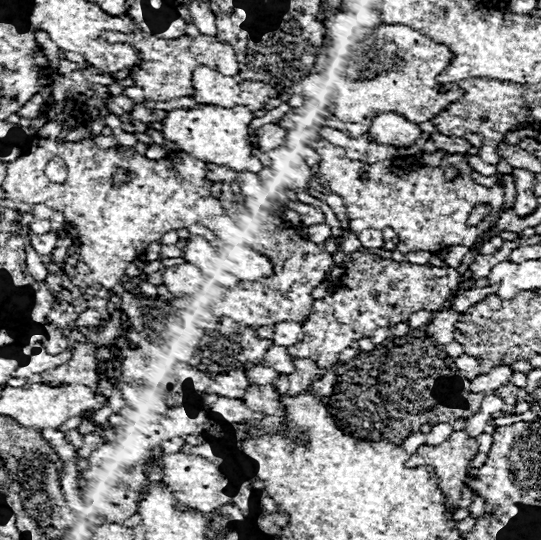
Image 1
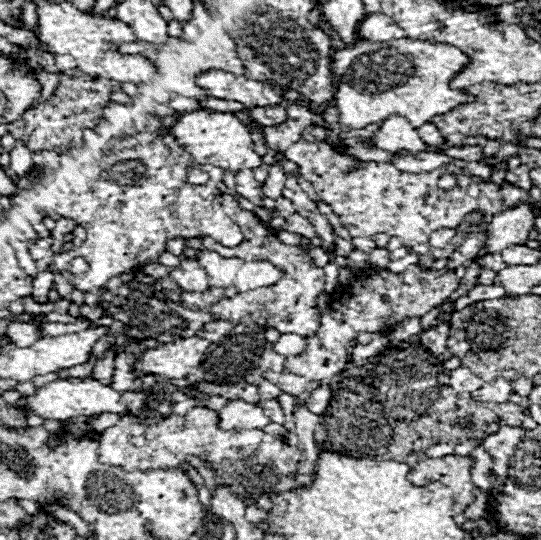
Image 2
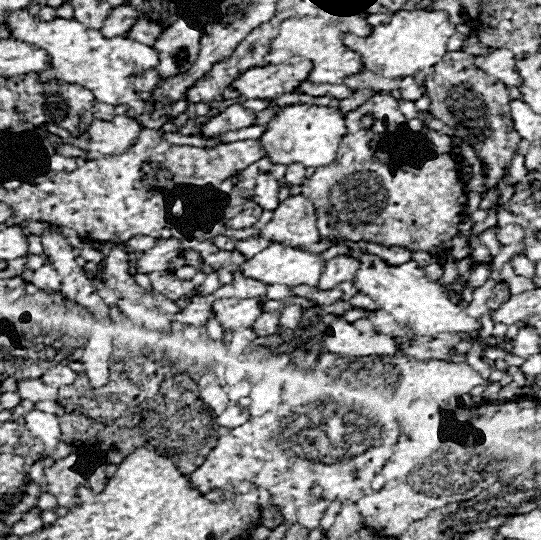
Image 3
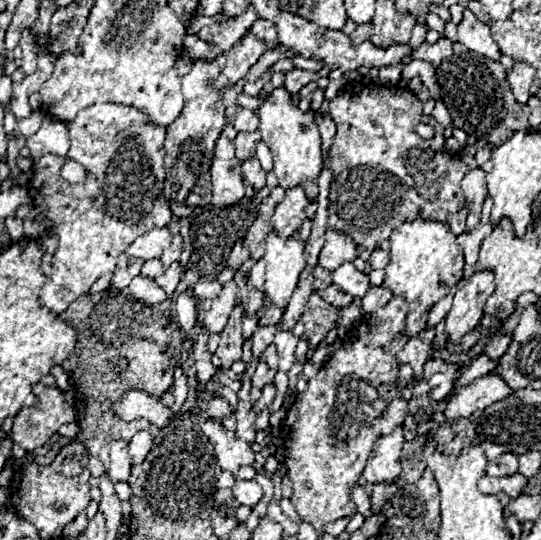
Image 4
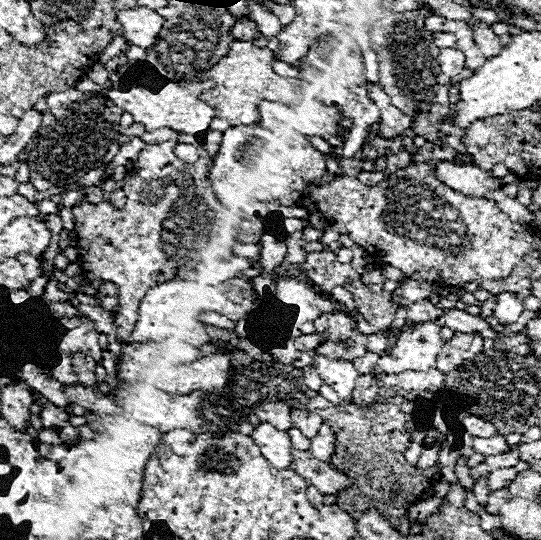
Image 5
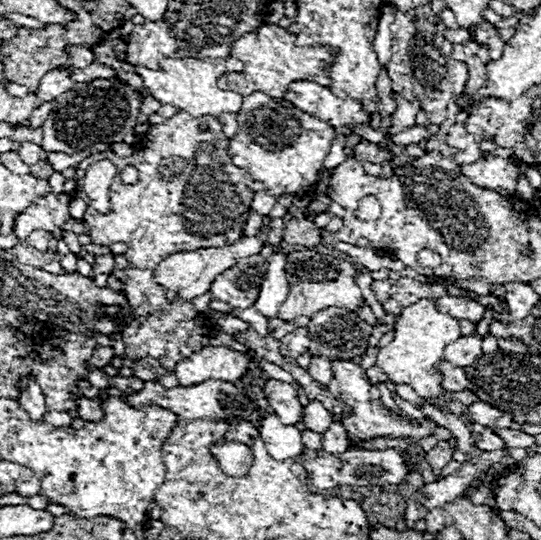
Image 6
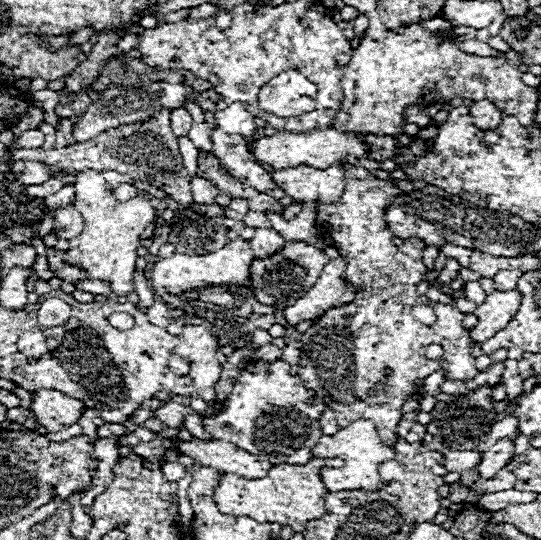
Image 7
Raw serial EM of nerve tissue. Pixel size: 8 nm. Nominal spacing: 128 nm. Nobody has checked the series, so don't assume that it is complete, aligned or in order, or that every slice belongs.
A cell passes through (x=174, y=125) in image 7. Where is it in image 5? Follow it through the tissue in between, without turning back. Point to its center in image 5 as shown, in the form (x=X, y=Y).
(x=322, y=446)

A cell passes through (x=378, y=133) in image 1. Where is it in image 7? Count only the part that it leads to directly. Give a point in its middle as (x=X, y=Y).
(x=54, y=411)

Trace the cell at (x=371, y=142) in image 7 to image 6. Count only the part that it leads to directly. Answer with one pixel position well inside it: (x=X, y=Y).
(x=129, y=385)

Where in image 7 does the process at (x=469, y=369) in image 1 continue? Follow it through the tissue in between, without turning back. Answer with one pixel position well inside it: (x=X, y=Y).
(x=29, y=172)

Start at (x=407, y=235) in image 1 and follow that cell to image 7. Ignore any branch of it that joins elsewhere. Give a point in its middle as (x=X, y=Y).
(x=110, y=370)

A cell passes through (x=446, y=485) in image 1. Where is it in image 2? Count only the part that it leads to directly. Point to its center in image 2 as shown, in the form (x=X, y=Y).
(x=455, y=471)

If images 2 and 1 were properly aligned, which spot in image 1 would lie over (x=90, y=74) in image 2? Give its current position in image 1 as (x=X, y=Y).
(x=99, y=67)

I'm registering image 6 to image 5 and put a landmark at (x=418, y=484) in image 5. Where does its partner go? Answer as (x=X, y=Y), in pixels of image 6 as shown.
(x=422, y=472)

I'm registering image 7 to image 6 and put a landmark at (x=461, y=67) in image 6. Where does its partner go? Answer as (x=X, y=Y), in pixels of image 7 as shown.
(x=110, y=514)

